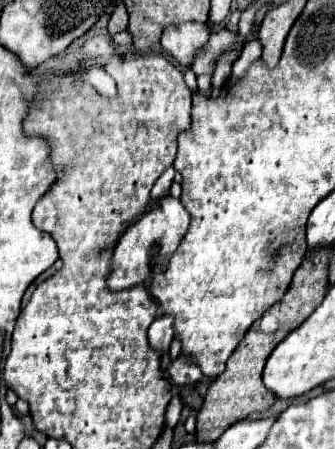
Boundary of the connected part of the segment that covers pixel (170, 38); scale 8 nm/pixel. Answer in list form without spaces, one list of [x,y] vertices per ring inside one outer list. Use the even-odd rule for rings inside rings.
[[[179,23],[167,27],[161,37],[161,47],[181,65],[191,67],[195,53],[209,41],[209,29],[201,23]]]

